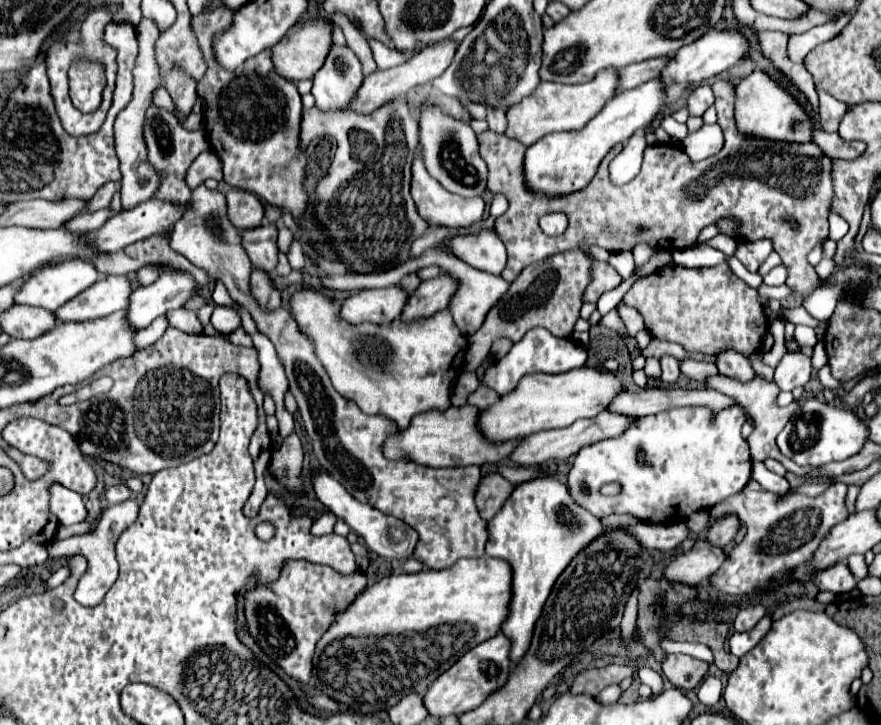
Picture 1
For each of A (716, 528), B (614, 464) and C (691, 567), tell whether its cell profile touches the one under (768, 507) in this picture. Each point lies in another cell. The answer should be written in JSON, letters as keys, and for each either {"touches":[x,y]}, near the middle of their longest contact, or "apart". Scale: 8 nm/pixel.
{"A":{"touches":[735,516]},"B":{"touches":[727,498]},"C":{"touches":[716,570]}}

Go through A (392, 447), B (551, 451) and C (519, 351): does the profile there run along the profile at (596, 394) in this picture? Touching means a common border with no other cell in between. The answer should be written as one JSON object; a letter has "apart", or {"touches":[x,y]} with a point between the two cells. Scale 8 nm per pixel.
{"A":{"touches":[485,437]},"B":{"touches":[563,427]},"C":{"touches":[540,372]}}

